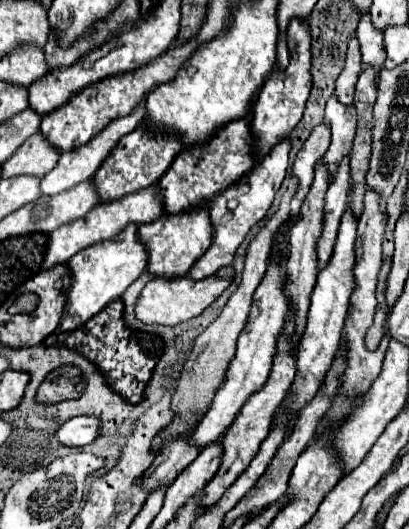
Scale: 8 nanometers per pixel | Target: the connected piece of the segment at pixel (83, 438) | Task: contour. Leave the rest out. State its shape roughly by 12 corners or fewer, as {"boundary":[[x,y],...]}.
{"boundary":[[77,416],[55,430],[63,446],[87,446],[99,434],[99,420]]}

